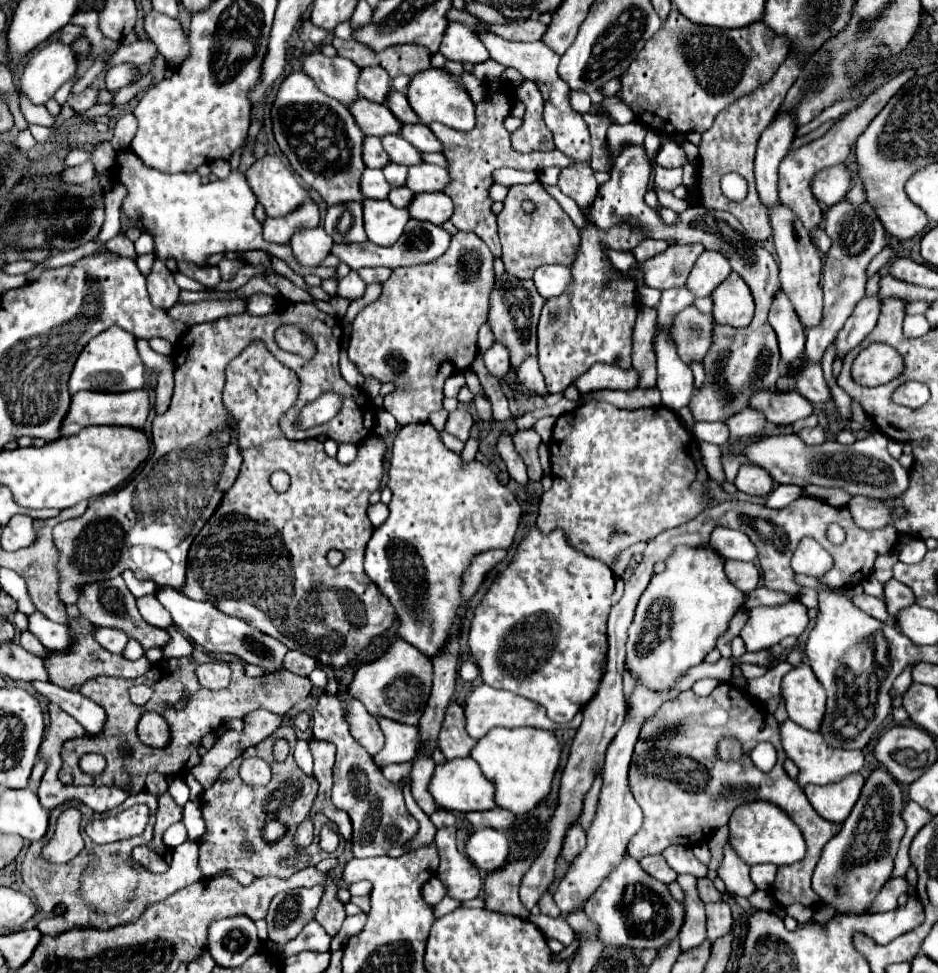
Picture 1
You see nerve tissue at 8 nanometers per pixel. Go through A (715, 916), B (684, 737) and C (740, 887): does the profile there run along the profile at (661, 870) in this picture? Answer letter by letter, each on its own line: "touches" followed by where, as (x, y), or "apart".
A: apart
B: touches (650, 854)
C: apart

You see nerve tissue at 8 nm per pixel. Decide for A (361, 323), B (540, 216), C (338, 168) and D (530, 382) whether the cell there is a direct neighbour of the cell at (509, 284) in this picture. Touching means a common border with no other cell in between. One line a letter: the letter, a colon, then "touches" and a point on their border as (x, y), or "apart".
A: touches (490, 299)
B: touches (517, 276)
C: apart
D: touches (524, 360)

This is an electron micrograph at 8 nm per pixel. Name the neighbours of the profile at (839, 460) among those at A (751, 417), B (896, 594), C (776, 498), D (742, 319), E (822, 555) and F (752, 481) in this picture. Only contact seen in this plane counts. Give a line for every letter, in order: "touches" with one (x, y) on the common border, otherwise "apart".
A: touches (753, 439)
B: apart
C: touches (789, 483)
D: apart
E: apart
F: touches (765, 470)

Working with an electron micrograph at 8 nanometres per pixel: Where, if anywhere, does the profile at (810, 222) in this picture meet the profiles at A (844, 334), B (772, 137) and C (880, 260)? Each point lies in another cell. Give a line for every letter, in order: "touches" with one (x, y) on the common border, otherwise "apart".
A: apart
B: touches (778, 176)
C: apart

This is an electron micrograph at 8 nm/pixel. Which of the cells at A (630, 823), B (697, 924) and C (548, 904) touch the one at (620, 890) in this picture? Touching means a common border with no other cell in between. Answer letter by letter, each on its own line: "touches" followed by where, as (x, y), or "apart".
A: touches (605, 878)
B: touches (682, 920)
C: apart

